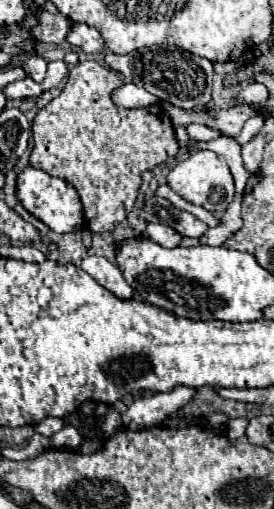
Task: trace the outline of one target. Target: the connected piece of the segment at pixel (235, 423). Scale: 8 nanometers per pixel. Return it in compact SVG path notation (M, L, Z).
M230 419L228 421L228 437L230 437L230 441L236 441L238 437L242 437L244 431L246 431L246 425L248 425L248 419Z

